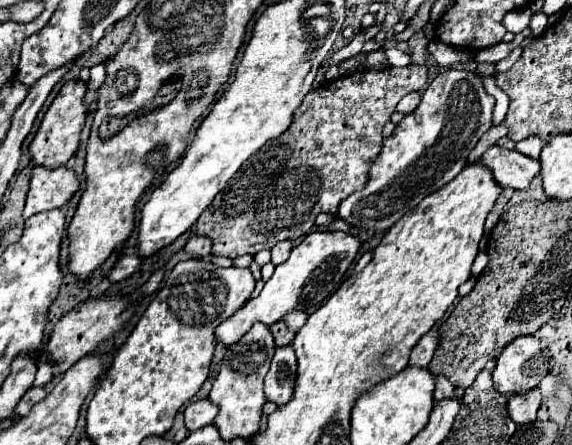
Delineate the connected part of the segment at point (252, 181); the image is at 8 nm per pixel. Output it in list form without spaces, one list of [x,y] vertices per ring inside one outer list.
[[[424,65],[386,67],[380,71],[360,69],[306,93],[304,101],[294,111],[288,131],[280,139],[268,141],[250,161],[246,161],[220,195],[216,195],[212,207],[200,215],[196,233],[212,239],[212,255],[230,259],[246,253],[256,255],[262,249],[272,249],[278,241],[294,241],[308,235],[318,213],[336,213],[342,199],[366,187],[368,169],[382,151],[382,129],[396,111],[396,103],[406,93],[420,91],[426,79],[428,71]]]

